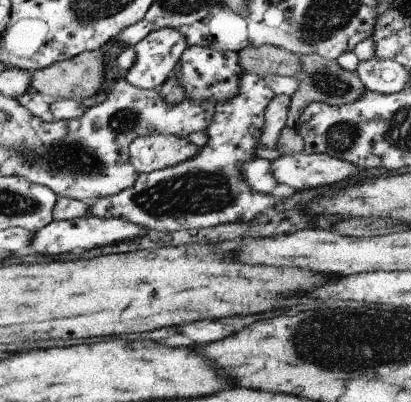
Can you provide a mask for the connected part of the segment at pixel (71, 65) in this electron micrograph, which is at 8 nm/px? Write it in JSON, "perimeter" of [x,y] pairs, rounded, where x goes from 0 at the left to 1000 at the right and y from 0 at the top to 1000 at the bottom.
{"perimeter":[[[258,122],[204,127],[180,144],[134,154],[117,169],[85,174],[75,192],[75,216],[97,234],[119,239],[124,249],[180,246],[200,251],[204,244],[231,239],[248,224],[255,201],[258,177],[253,172],[253,142]]]}

